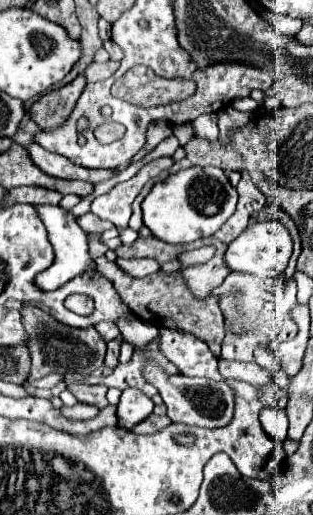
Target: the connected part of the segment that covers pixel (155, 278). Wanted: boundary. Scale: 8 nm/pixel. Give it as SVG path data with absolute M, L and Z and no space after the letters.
M98 257L94 263L96 263L98 271L114 285L114 289L118 291L122 301L134 313L154 313L156 327L174 327L174 329L190 331L196 337L204 339L214 355L220 355L220 343L222 343L222 337L224 337L224 317L222 317L222 311L218 309L218 297L196 299L186 289L186 283L180 277L180 273L174 273L174 275L154 273L154 275L148 275L148 277L142 277L142 279L134 279L134 277L128 277L124 271L120 271L106 257Z

